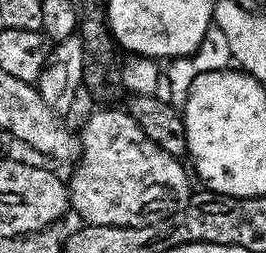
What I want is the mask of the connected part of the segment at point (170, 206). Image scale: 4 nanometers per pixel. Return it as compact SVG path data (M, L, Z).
M103 106L98 109L83 124L83 132L78 133L80 142L80 150L77 157L77 163L74 165L69 181L69 204L73 211L80 215L84 224L96 224L97 226L129 226L130 224L144 223L148 218L158 218L168 212L175 212L178 208L183 207L187 203L188 198L193 194L193 187L187 181L188 169L182 168L180 161L174 156L165 154L165 150L161 150L161 146L157 146L157 142L153 142L145 134L145 130L141 130L141 126L137 126L137 122L133 122L133 118L126 110L120 110L115 106Z

